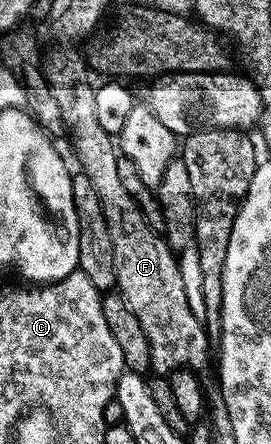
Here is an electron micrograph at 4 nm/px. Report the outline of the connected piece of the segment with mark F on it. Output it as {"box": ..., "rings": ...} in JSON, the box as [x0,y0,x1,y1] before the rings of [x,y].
{"box":[44,46,212,374],"rings":[[[62,46],[59,52],[54,52],[50,56],[50,61],[45,61],[44,75],[46,78],[46,84],[50,87],[50,93],[52,98],[56,98],[56,106],[60,108],[60,118],[64,125],[65,131],[70,132],[70,144],[74,147],[74,156],[78,159],[77,167],[88,178],[88,182],[92,182],[92,190],[96,190],[96,198],[100,198],[100,210],[104,210],[104,222],[108,222],[108,234],[112,238],[112,258],[114,259],[114,282],[116,285],[117,295],[122,297],[122,300],[128,306],[128,310],[132,310],[132,314],[136,314],[137,321],[140,322],[141,329],[144,330],[144,338],[148,338],[148,346],[150,347],[150,368],[158,374],[169,374],[176,372],[180,368],[188,368],[195,374],[202,374],[202,371],[206,368],[206,363],[211,363],[212,360],[212,342],[206,334],[203,321],[196,314],[192,314],[192,306],[188,306],[188,297],[184,290],[184,278],[180,278],[180,266],[178,265],[178,256],[175,249],[171,248],[166,243],[165,235],[160,234],[159,229],[153,228],[149,222],[144,218],[144,214],[136,206],[136,202],[132,198],[132,194],[128,194],[128,190],[124,190],[124,186],[120,182],[119,176],[116,174],[116,162],[118,161],[120,152],[116,147],[116,140],[111,133],[106,132],[100,122],[96,119],[96,98],[94,97],[95,85],[90,84],[90,72],[91,69],[87,66],[87,63],[81,60],[76,53],[73,52],[73,47]]]}

